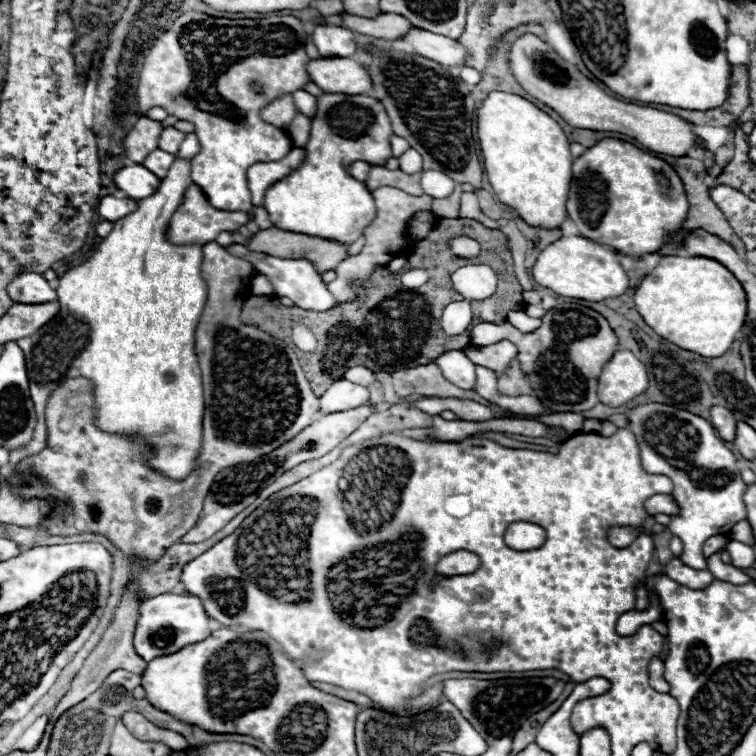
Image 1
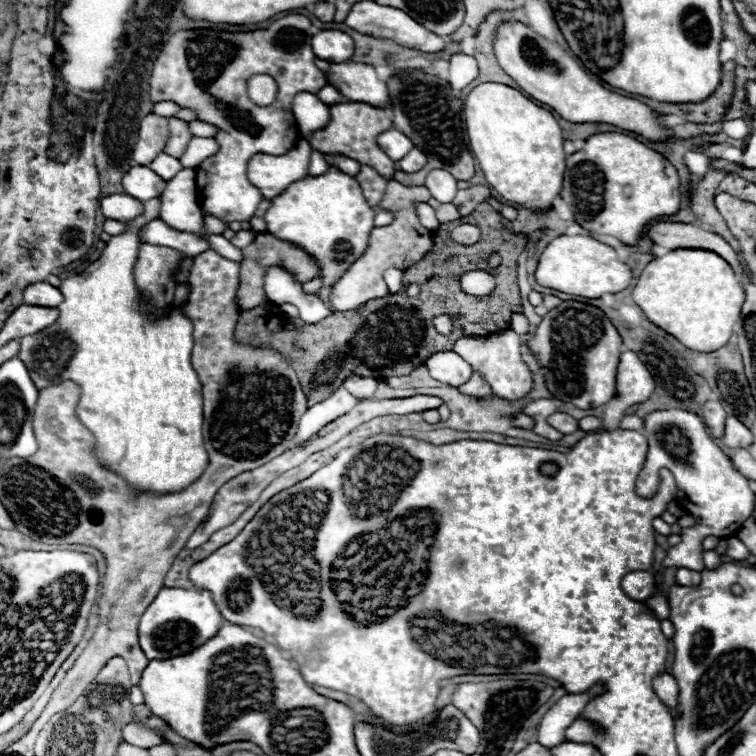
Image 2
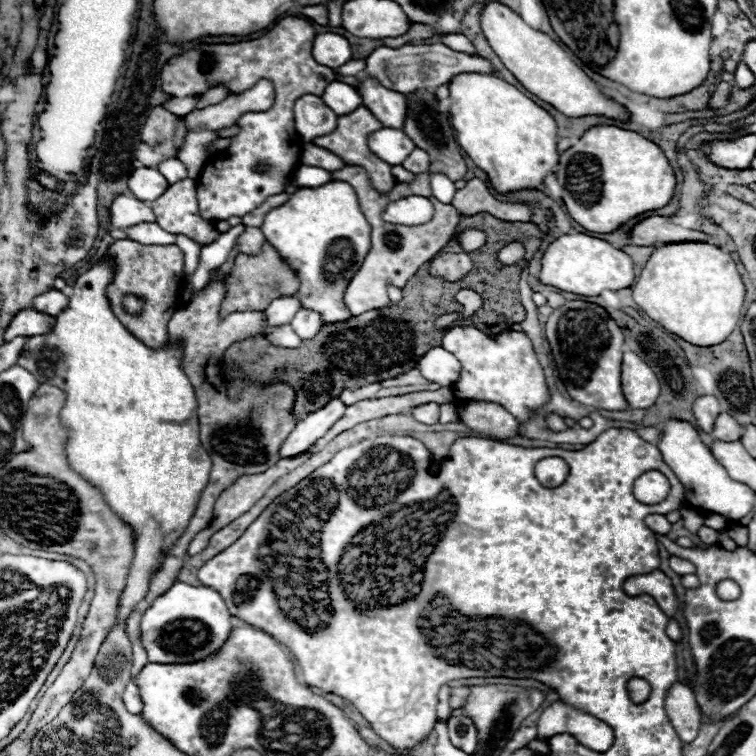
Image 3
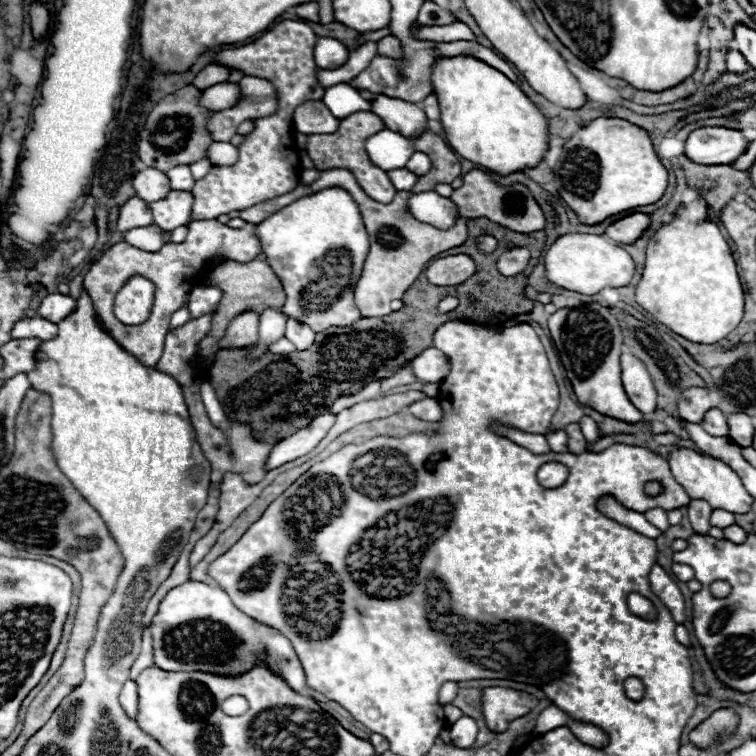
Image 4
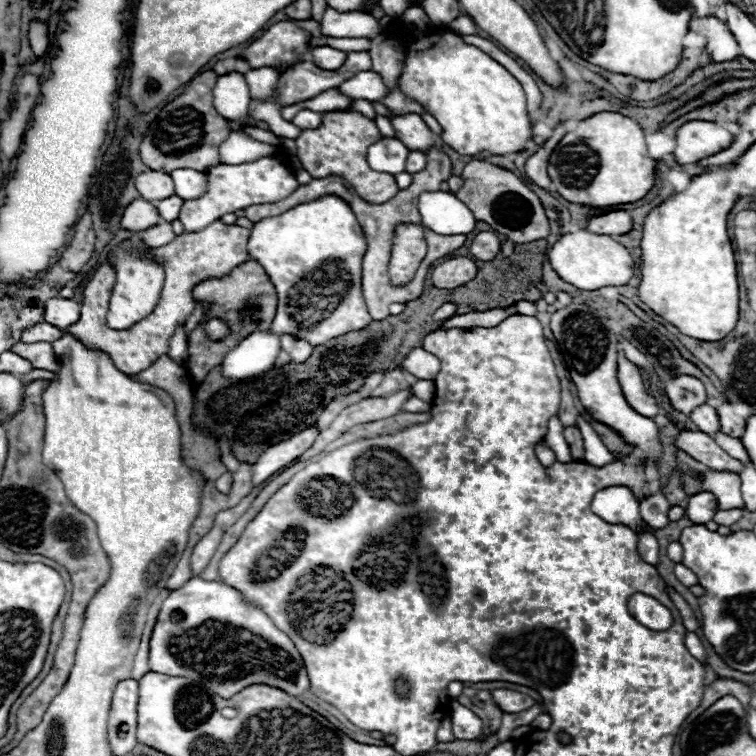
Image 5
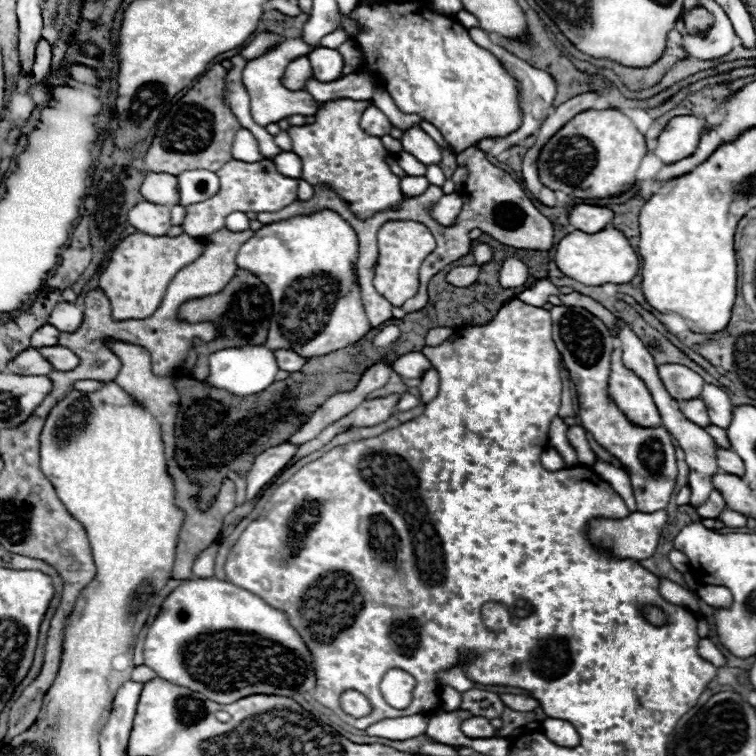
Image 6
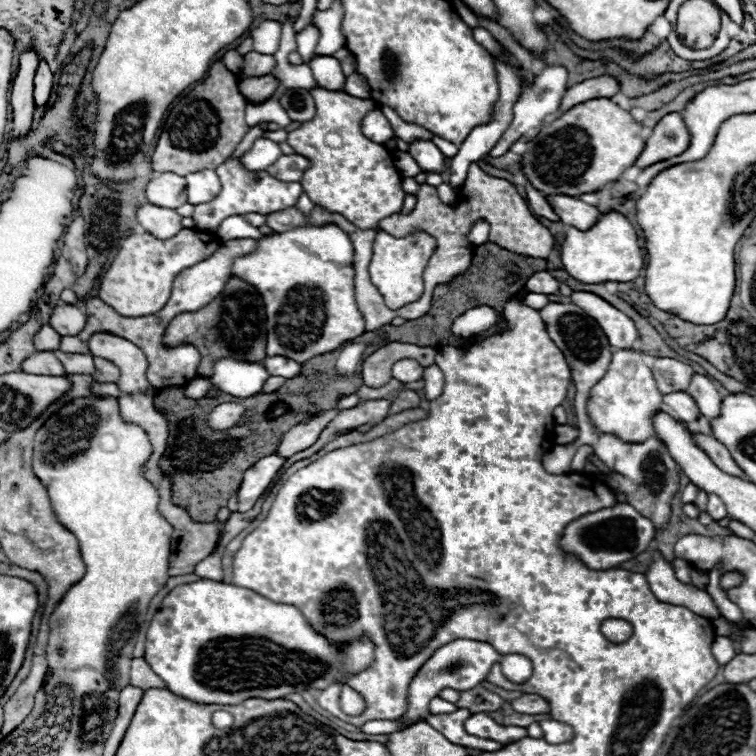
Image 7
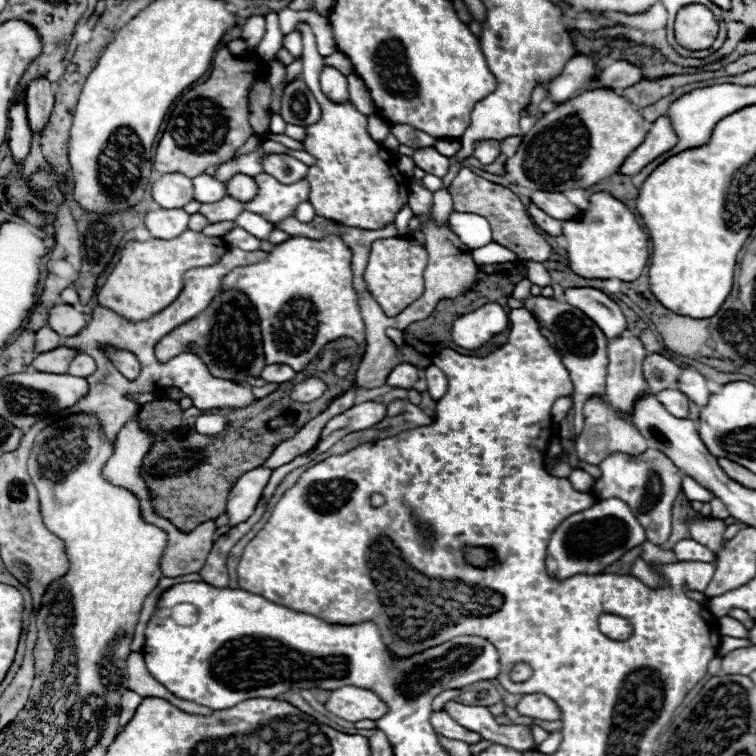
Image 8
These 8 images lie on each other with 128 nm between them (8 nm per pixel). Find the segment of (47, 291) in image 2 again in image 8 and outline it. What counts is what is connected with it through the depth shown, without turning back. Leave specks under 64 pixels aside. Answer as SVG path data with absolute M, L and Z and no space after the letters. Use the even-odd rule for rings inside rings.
M58 304L50 312L48 326L60 336L76 336L76 332L80 332L86 326L86 320L84 314L78 312L74 306Z

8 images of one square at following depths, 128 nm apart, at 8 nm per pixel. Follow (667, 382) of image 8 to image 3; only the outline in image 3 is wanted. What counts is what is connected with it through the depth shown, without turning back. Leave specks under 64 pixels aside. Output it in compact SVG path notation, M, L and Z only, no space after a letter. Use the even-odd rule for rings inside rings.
M700 396L700 398L696 398L696 402L692 406L692 412L694 412L694 418L696 418L696 426L710 434L712 428L714 428L716 416L722 410L720 410L720 404L714 396Z

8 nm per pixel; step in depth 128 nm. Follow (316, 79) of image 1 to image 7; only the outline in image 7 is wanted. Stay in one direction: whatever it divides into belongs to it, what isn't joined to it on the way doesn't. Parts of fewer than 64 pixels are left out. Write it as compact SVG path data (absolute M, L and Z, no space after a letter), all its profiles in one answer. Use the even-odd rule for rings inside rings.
M432 140L410 142L408 152L426 172L442 172L446 168L446 156L432 144Z

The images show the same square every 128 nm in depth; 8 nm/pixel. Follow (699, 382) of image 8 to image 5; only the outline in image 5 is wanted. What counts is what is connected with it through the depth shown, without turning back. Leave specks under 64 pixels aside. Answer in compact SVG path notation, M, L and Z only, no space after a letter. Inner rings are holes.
M722 404L718 406L718 416L720 416L720 426L722 426L722 432L732 436L732 438L738 438L742 432L744 432L744 424L746 424L746 418L738 416L734 412L734 406L732 404Z

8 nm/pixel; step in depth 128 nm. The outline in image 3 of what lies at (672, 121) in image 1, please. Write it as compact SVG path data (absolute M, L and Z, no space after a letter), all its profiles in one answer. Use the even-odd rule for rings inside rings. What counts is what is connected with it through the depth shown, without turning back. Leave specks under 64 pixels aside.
M490 2L482 12L482 32L500 58L500 62L514 74L514 78L540 100L552 104L556 110L566 114L568 118L582 118L582 116L606 116L614 120L628 120L630 114L626 106L606 98L596 82L588 78L572 60L570 56L546 34L530 28L516 12L510 8Z

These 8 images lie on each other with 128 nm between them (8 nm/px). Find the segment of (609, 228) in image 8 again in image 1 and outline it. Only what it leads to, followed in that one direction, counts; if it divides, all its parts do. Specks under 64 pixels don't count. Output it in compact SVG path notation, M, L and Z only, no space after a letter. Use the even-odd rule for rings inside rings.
M562 236L560 240L546 246L532 268L532 276L540 286L560 296L580 298L588 302L616 298L628 290L628 274L620 266L616 252L582 236Z

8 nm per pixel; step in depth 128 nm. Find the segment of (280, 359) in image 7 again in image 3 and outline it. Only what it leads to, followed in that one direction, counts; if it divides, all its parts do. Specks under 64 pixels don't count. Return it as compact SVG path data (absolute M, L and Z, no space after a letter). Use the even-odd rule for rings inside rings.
M300 308L300 312L296 312L296 316L292 318L292 328L296 330L296 334L302 340L316 336L320 326L322 326L322 316L318 312L308 310L308 308Z

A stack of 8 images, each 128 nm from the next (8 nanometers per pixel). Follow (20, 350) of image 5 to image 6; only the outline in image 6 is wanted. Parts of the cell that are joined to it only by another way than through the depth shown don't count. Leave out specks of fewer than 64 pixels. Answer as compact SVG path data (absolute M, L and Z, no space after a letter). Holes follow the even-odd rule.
M44 346L38 352L54 364L54 370L60 370L60 372L70 372L80 362L78 356L72 350L64 348L64 346Z

